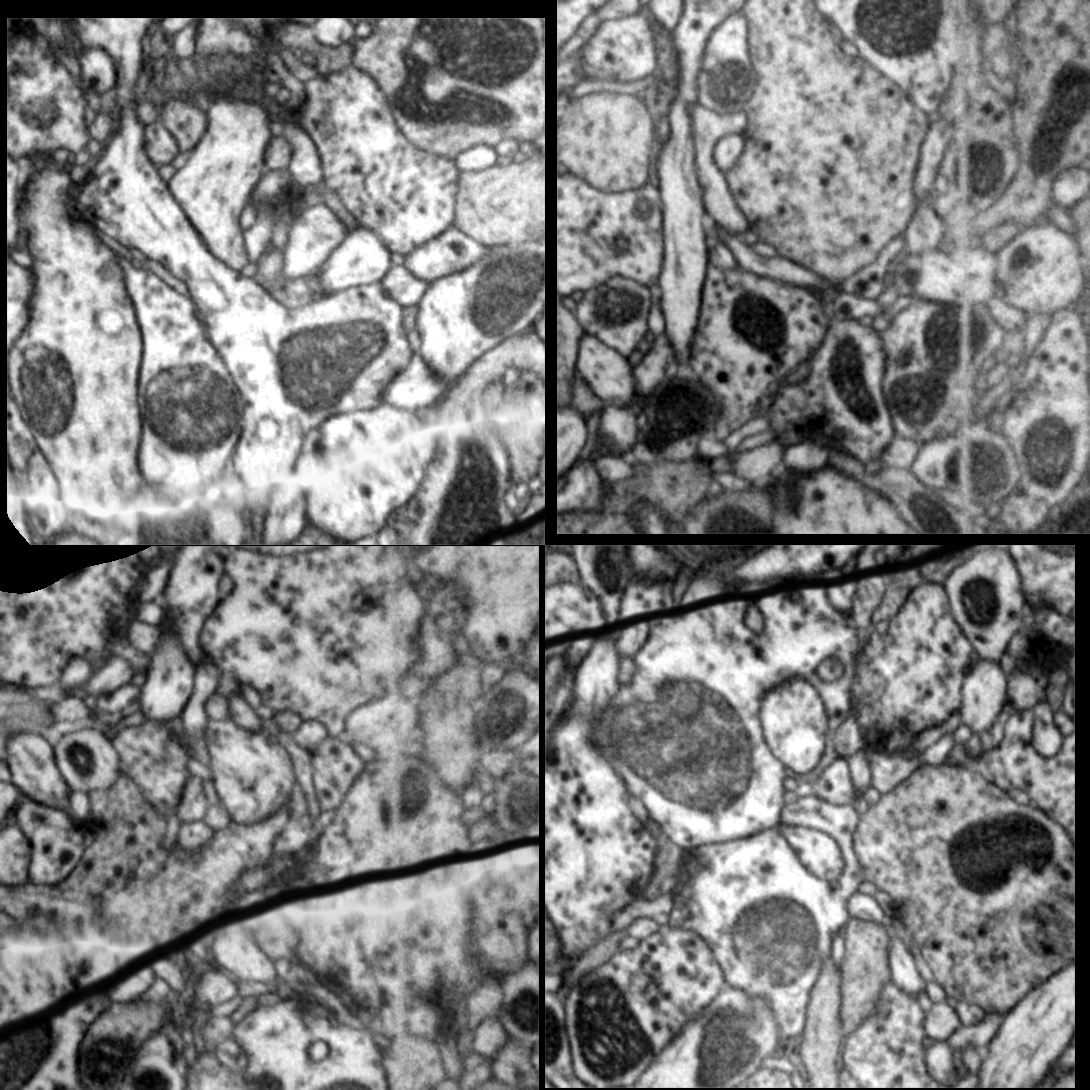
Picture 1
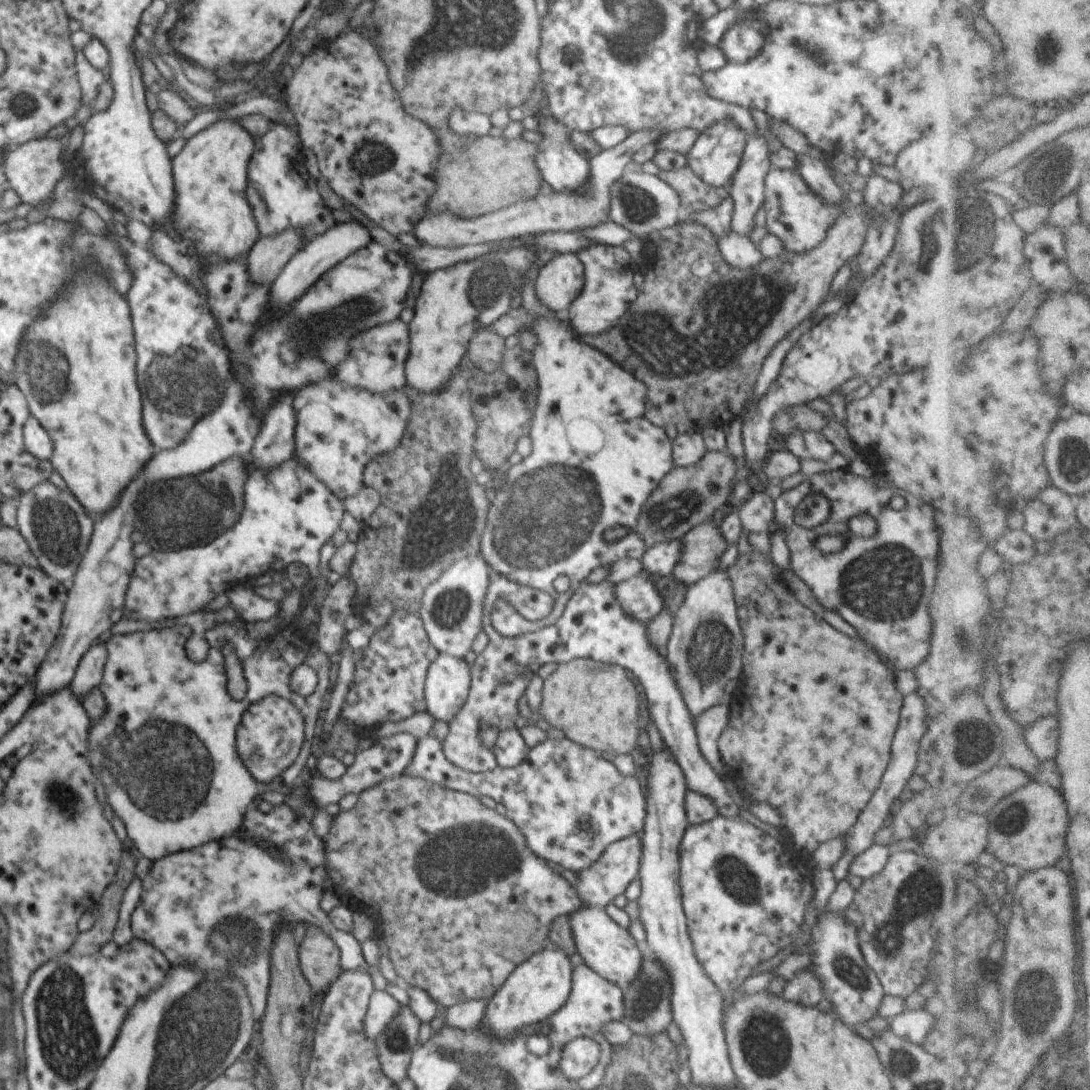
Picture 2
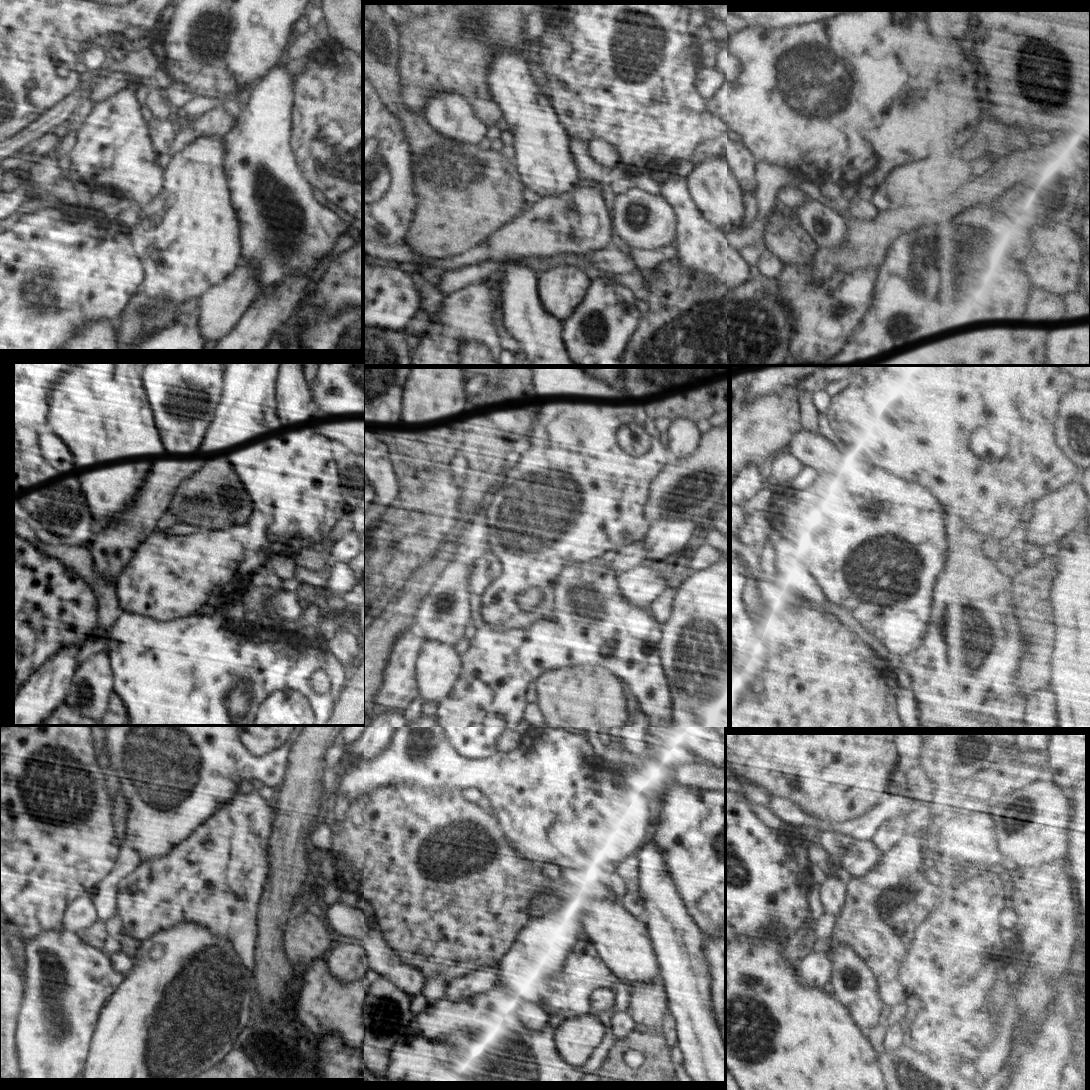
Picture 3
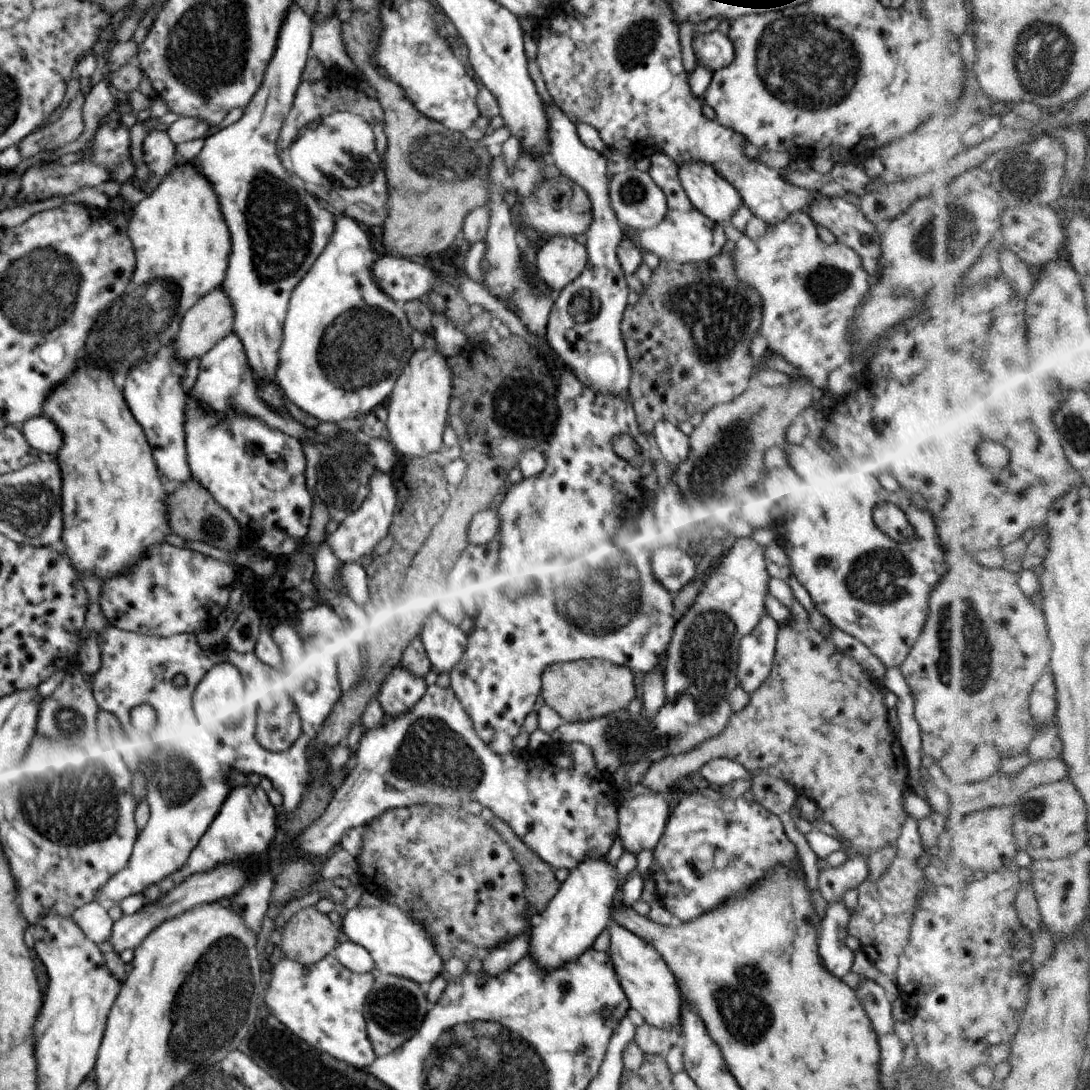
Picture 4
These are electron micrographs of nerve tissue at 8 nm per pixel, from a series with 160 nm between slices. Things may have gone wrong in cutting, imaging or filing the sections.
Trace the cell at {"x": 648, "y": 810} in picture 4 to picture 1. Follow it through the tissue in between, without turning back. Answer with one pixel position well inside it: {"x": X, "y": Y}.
{"x": 618, "y": 313}

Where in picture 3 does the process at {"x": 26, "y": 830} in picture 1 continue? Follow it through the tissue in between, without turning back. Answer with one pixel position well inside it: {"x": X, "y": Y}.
{"x": 596, "y": 333}

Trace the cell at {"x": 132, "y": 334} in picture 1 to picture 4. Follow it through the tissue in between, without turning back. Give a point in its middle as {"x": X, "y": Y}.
{"x": 114, "y": 504}

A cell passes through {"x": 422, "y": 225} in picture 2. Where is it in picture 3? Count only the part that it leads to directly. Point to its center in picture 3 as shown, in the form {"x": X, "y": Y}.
{"x": 579, "y": 222}

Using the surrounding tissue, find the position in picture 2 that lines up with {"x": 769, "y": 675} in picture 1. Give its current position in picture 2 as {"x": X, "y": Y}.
{"x": 237, "y": 688}

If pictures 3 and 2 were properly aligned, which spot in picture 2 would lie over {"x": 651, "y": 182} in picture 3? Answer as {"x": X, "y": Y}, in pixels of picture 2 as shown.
{"x": 653, "y": 165}

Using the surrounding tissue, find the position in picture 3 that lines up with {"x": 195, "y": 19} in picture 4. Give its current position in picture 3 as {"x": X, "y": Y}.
{"x": 197, "y": 12}

